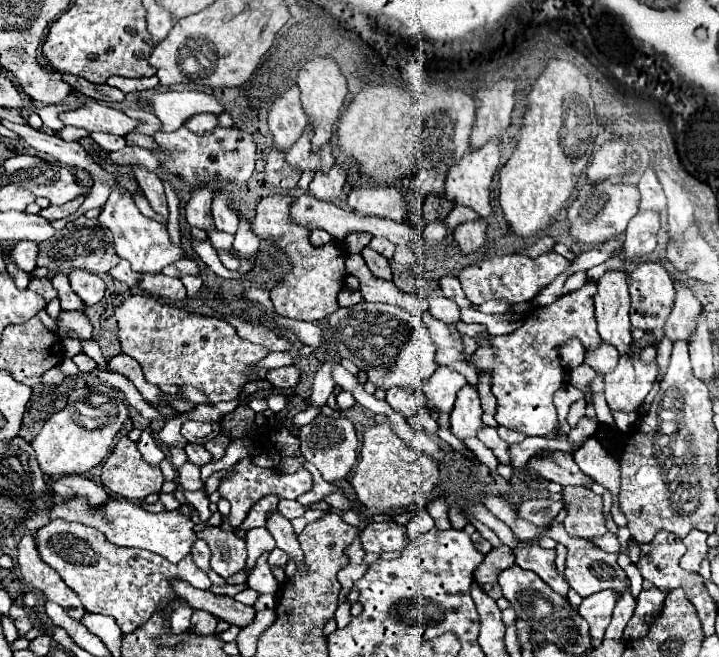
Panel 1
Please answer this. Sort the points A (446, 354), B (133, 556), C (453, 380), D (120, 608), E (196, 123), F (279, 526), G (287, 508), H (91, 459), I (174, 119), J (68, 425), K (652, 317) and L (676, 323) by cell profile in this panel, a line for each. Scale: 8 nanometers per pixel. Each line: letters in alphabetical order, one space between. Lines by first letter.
A
B D
C
E
F
G
H J
I
K
L

